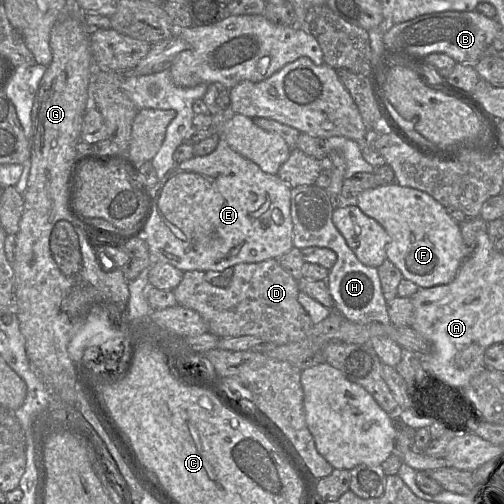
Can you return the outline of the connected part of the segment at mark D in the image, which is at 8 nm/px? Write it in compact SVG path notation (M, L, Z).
M267 259L259 263L239 263L222 271L187 271L173 293L178 305L198 312L210 333L219 338L251 335L276 345L302 340L314 325L309 314L298 301L298 281L277 261Z

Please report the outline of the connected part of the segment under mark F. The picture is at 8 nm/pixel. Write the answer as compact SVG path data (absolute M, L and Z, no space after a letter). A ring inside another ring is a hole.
M393 182L364 190L357 196L357 205L366 215L378 221L390 235L386 250L387 259L399 268L404 278L420 288L449 284L455 279L468 255L460 232L460 224L446 212L446 207L439 201L422 190Z

